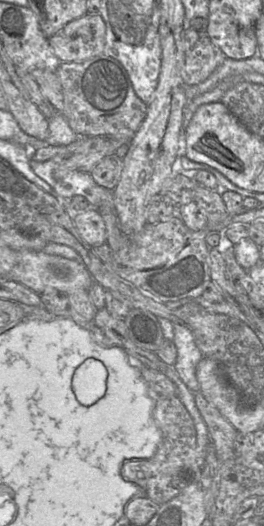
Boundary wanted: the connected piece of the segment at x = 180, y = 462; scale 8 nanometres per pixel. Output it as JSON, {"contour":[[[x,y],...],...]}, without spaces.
{"contour":[[[177,397],[155,398],[152,416],[161,431],[161,441],[155,454],[149,459],[128,459],[123,462],[122,475],[138,485],[145,496],[157,504],[163,504],[188,487],[201,487],[201,457],[197,451],[197,434],[189,412]]]}

